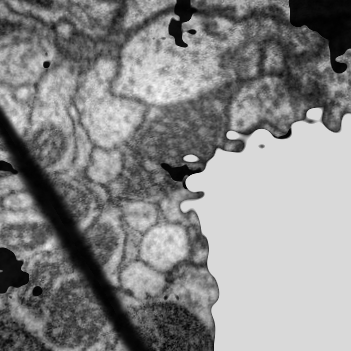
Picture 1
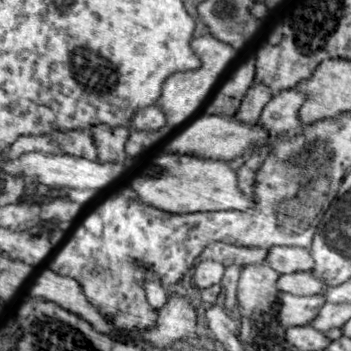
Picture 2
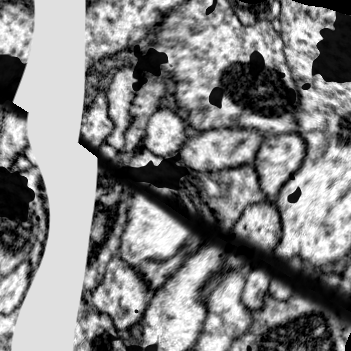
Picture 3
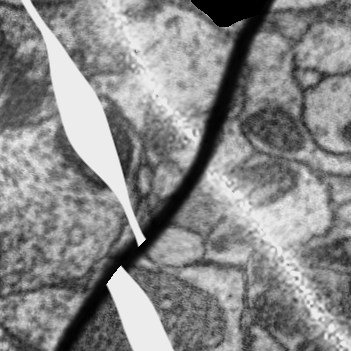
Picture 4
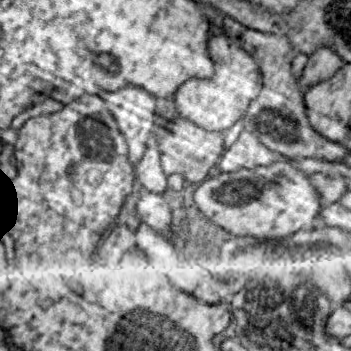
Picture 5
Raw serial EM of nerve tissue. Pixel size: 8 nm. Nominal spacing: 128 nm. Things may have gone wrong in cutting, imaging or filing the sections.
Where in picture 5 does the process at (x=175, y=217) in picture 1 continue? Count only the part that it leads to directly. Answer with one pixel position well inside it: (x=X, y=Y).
(x=148, y=176)

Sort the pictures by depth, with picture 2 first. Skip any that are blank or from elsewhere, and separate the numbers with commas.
2, 3, 5, 4, 1

